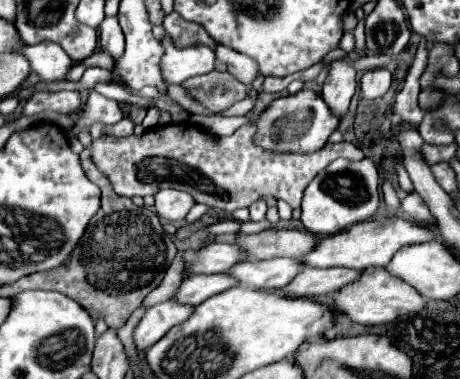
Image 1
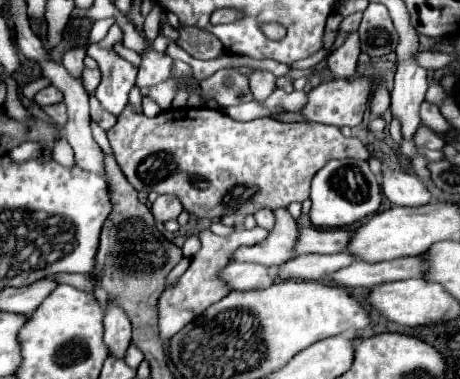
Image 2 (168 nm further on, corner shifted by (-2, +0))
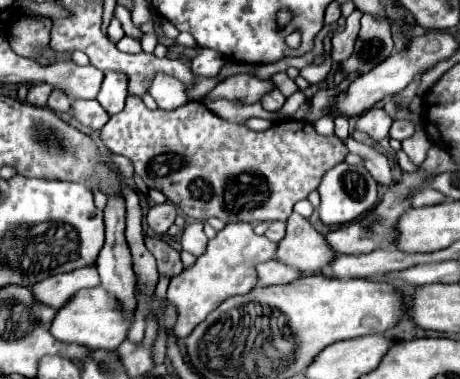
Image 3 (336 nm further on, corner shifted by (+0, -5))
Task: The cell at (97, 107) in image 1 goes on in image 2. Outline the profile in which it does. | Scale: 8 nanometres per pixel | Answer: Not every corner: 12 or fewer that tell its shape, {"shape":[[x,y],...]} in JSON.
{"shape":[[111,26],[86,54],[102,70],[94,96],[122,114],[138,70],[114,50],[124,32]]}

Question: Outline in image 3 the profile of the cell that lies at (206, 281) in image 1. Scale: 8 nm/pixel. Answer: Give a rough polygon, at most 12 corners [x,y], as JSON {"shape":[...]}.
{"shape":[[282,261],[260,263],[260,285],[292,283],[302,273]]}

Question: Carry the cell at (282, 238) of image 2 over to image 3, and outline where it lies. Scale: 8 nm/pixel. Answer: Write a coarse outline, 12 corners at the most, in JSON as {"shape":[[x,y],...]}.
{"shape":[[292,213],[276,259],[320,273],[336,251],[306,217]]}

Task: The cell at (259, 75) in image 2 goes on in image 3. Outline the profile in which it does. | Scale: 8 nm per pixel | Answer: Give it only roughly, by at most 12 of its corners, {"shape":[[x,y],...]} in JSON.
{"shape":[[276,89],[260,101],[268,111],[278,111],[286,97]]}

